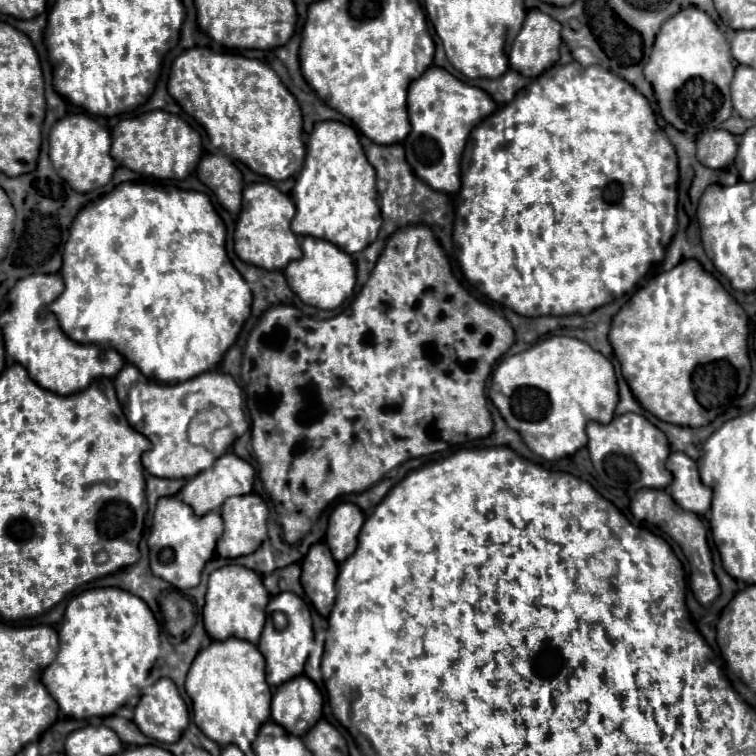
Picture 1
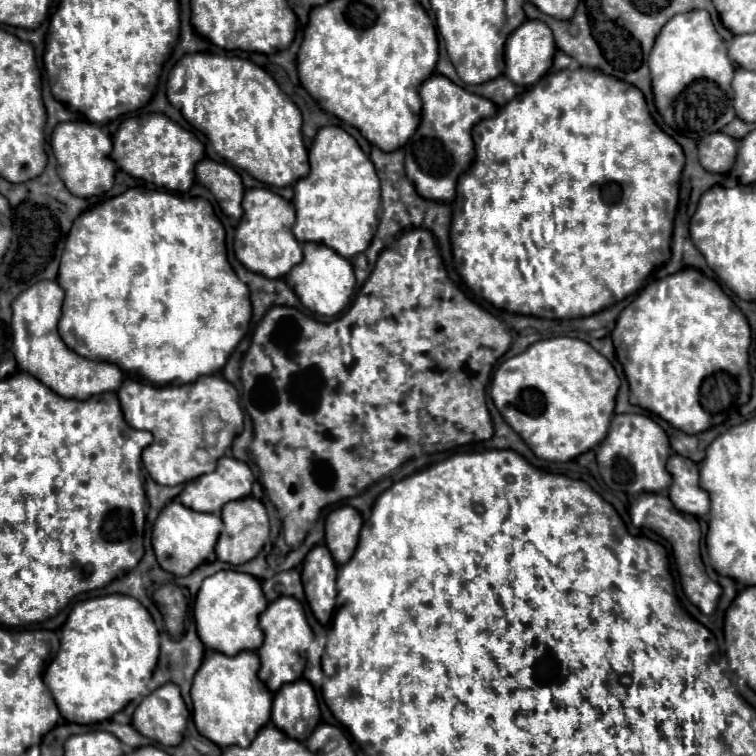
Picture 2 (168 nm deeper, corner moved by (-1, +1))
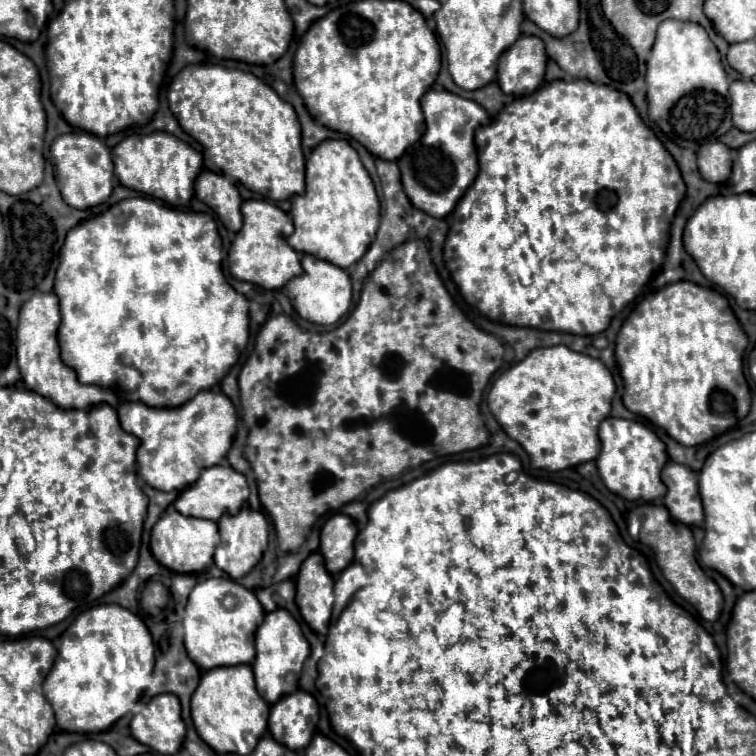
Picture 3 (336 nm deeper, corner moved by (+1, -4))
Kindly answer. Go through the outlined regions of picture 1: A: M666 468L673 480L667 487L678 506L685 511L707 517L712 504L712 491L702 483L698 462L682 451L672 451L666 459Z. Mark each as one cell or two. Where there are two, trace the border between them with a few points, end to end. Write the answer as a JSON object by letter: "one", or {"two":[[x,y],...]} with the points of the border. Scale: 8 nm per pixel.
{"A":"one"}

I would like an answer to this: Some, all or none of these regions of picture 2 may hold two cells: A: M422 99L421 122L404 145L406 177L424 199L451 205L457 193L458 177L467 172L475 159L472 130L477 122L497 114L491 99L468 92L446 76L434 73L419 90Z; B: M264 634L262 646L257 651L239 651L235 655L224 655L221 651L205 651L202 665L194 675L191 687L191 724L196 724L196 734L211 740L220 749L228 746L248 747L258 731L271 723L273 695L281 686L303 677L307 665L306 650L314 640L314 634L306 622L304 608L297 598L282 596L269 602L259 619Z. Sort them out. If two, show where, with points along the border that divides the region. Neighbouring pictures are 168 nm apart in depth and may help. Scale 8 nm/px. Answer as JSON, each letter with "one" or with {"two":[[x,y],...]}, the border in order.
{"A":"one","B":{"two":[[257,651],[259,659],[257,676],[265,687],[274,693]]}}

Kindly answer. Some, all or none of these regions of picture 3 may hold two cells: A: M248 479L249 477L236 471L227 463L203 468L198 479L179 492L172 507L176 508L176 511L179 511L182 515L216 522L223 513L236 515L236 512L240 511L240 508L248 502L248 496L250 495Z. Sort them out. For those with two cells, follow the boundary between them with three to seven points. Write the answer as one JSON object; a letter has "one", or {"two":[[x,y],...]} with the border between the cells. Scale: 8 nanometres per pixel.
{"A":"one"}

